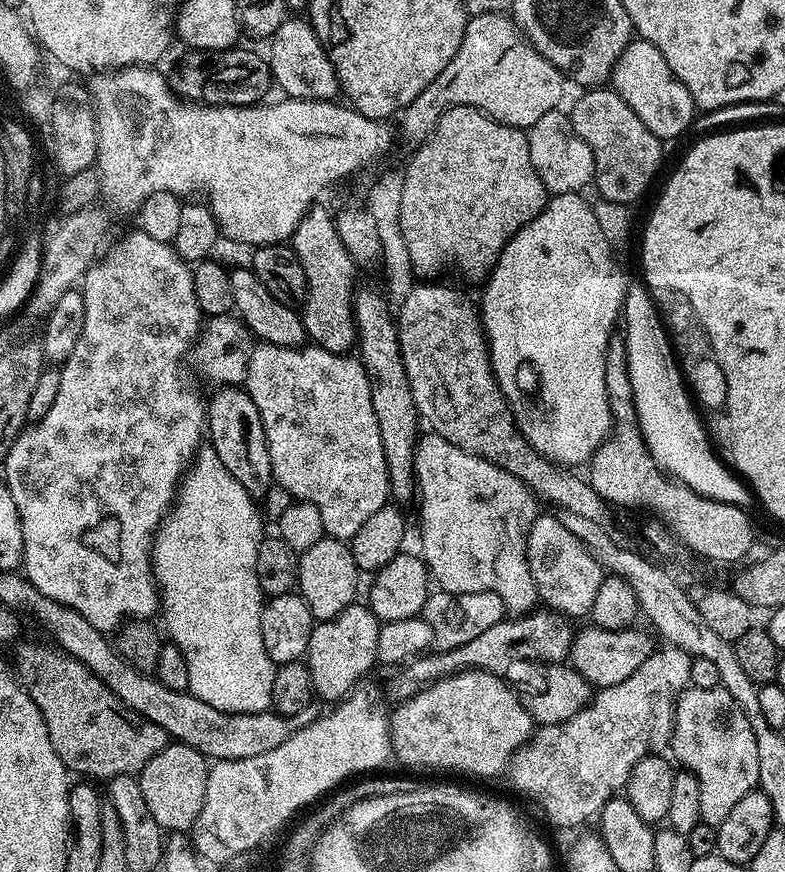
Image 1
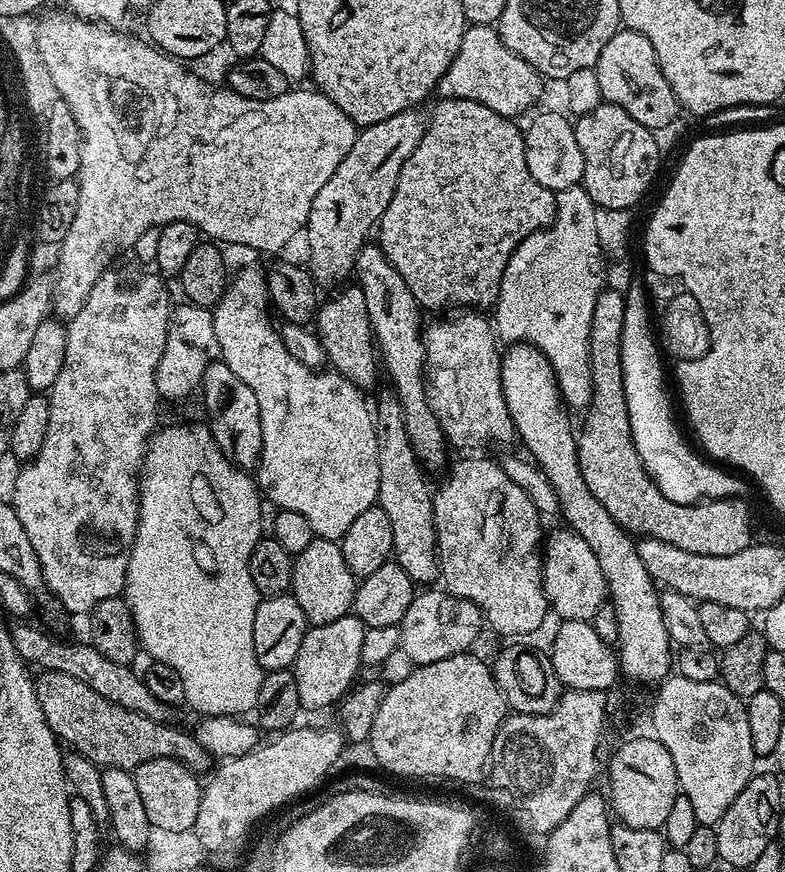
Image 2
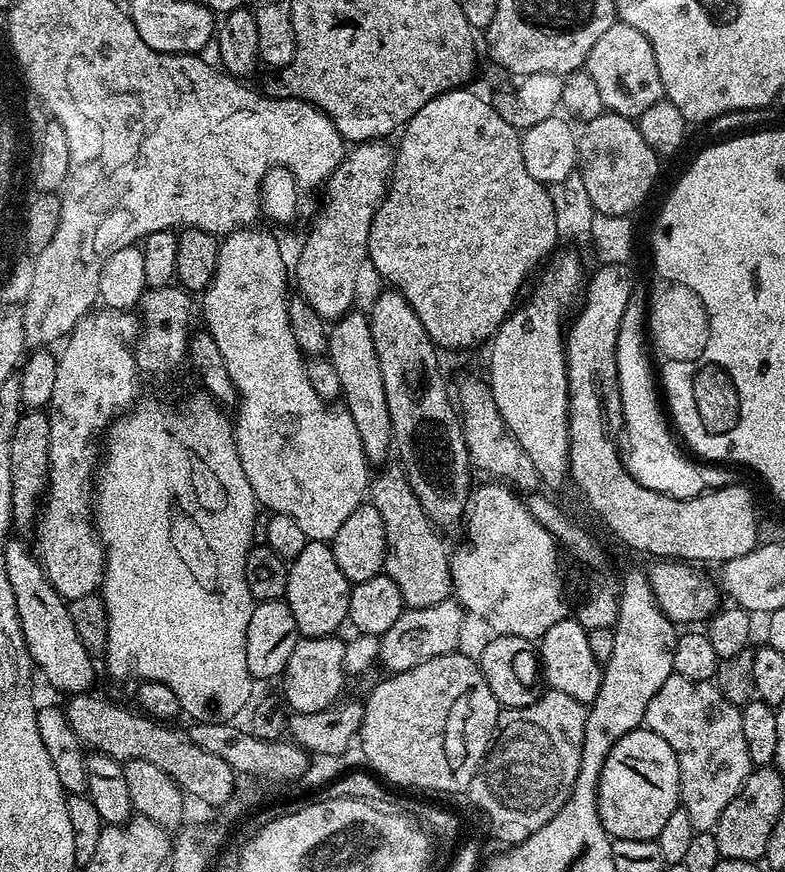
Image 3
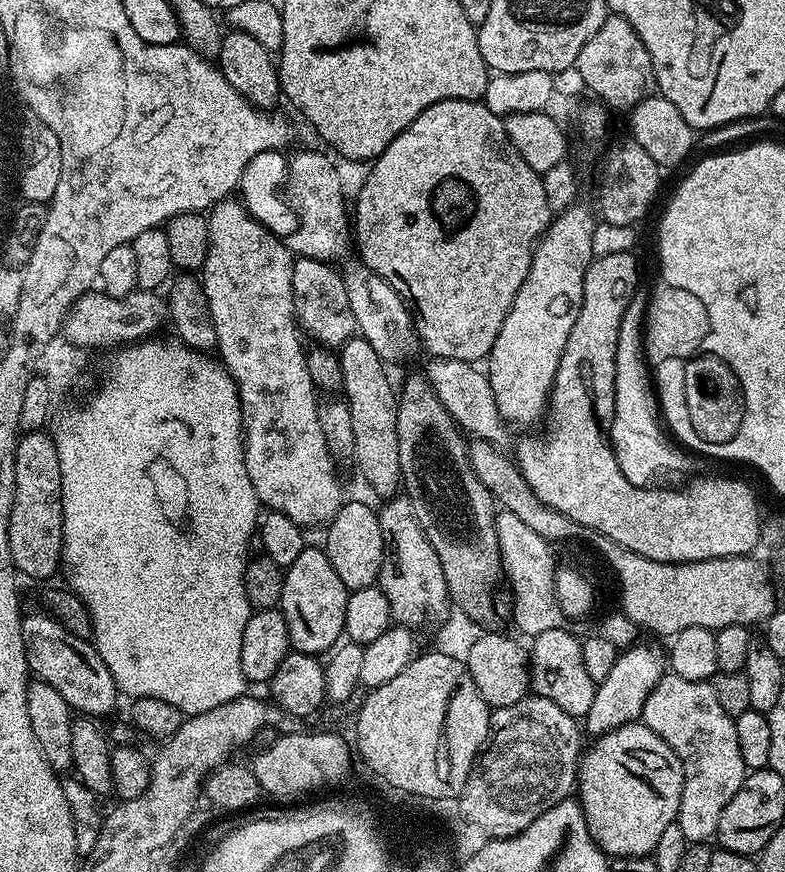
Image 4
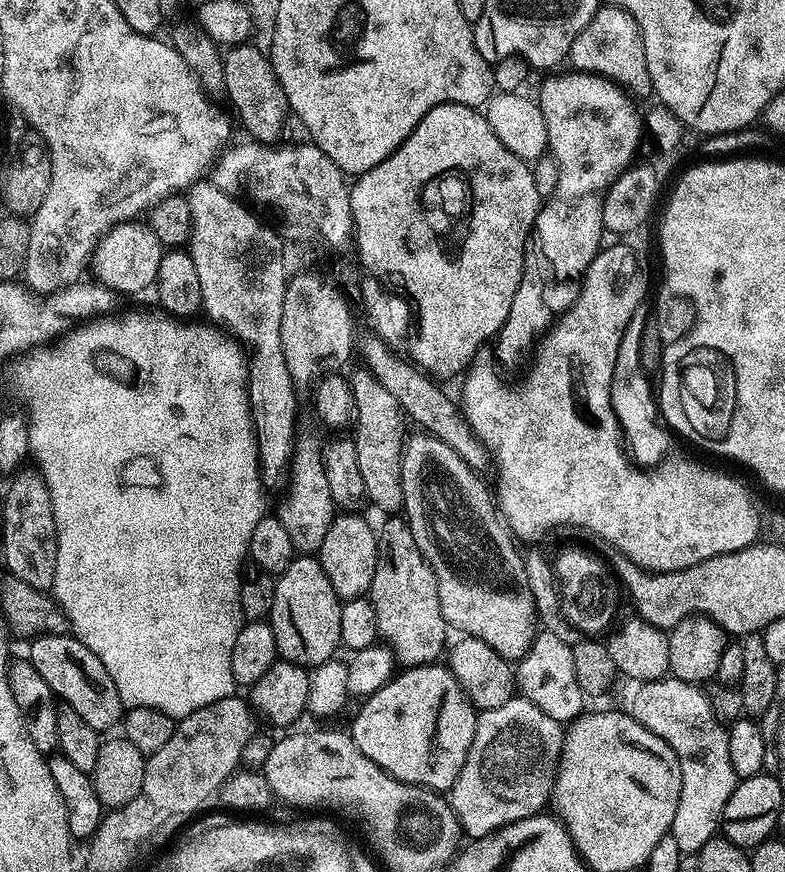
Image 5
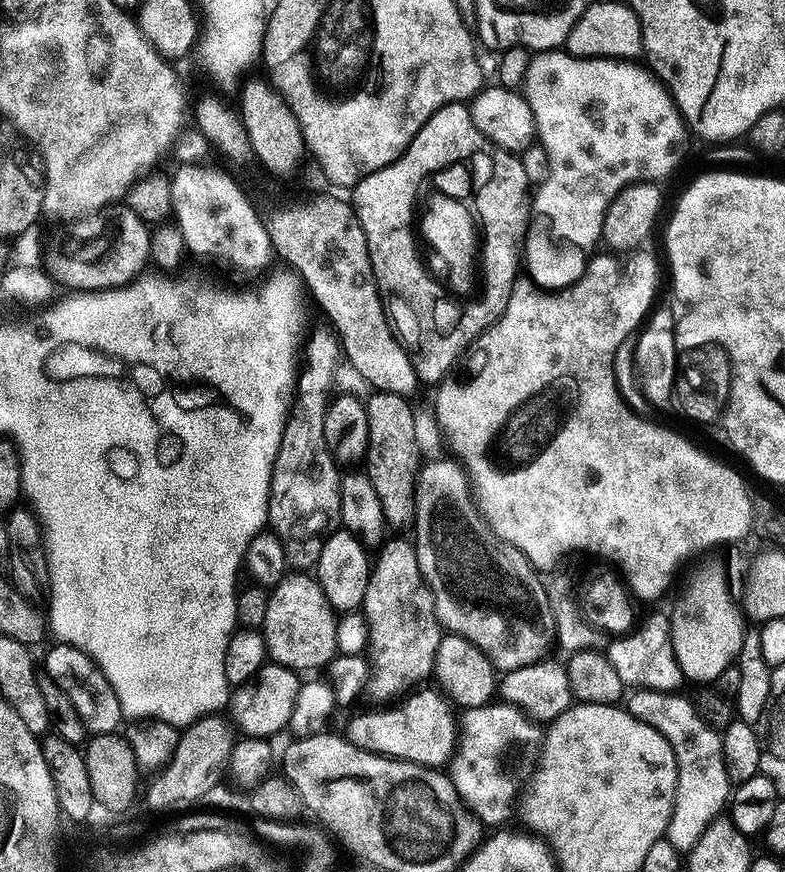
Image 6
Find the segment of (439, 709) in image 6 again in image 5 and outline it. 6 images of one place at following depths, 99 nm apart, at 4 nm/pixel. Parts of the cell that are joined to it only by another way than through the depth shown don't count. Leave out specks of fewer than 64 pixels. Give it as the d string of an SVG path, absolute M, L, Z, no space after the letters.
M440 662L404 668L361 704L364 705L357 710L356 717L352 720L350 735L358 750L362 750L370 762L408 784L422 784L426 788L435 788L441 794L447 793L454 786L466 762L470 742L474 742L478 712L468 700L462 686L458 686L449 668Z

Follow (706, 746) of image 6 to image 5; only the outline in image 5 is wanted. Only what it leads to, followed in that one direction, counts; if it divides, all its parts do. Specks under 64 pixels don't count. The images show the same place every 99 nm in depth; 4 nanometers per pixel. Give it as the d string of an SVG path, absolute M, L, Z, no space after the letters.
M667 675L662 680L646 680L632 696L630 714L639 724L646 726L658 738L662 738L674 750L682 770L682 794L678 798L678 814L674 814L671 835L678 842L678 850L685 854L699 854L702 846L721 831L724 807L735 790L738 778L734 766L730 766L730 742L728 728L715 716L705 689L698 684L680 680L674 675Z

